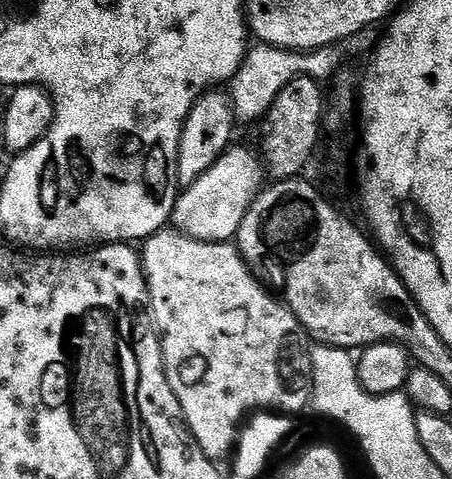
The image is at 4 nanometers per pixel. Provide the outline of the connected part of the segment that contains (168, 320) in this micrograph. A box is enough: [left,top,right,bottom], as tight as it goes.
[141,228,298,460]

